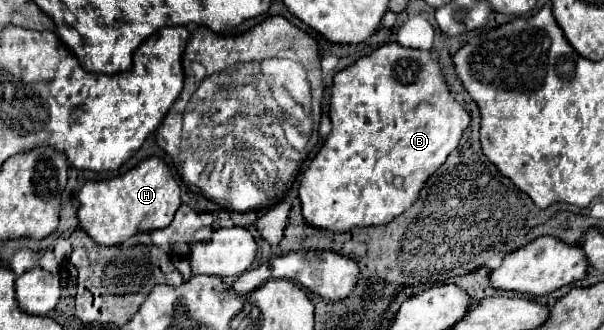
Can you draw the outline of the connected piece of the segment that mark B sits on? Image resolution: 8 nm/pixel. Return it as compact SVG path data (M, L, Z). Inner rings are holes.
M390 42L336 72L330 98L332 132L304 172L298 188L302 216L318 230L350 232L352 228L384 226L416 200L426 180L446 162L470 124L468 112L456 104L442 78L440 64L428 50L404 48Z

